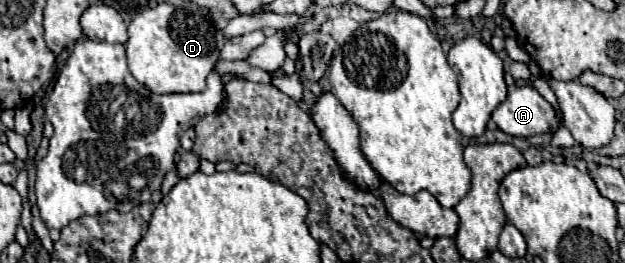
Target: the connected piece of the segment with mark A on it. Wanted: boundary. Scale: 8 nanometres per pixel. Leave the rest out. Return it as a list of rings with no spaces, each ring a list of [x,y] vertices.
[[[525,84],[509,92],[507,100],[497,106],[493,122],[511,136],[529,138],[535,134],[553,134],[561,118],[535,88]]]

